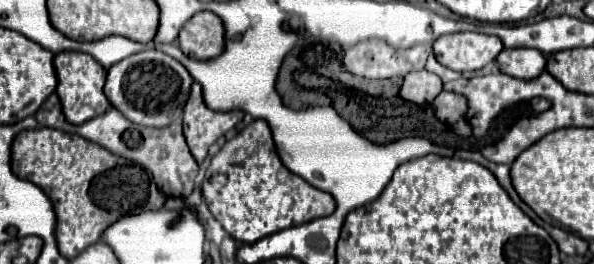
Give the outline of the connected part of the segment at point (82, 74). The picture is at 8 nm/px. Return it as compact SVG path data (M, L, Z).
M59 52L59 54L55 54L53 64L55 64L55 72L57 72L55 92L59 96L63 114L71 124L83 124L95 116L101 116L109 108L109 100L103 92L107 70L99 62L95 62L89 54L85 54L85 52Z

